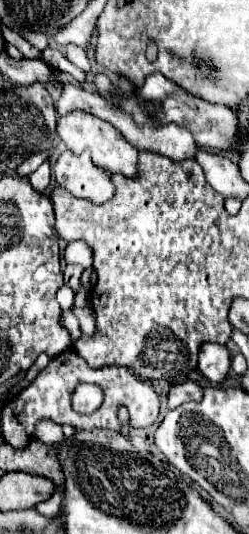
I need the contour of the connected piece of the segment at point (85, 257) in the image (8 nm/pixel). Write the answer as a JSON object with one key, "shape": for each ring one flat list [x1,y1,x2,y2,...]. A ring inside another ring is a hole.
{"shape":[[71,241,71,243,65,247,63,257,65,257,67,263,79,263,79,265,83,265,85,269,93,265,93,251,91,251,89,245,85,245,83,241]]}

